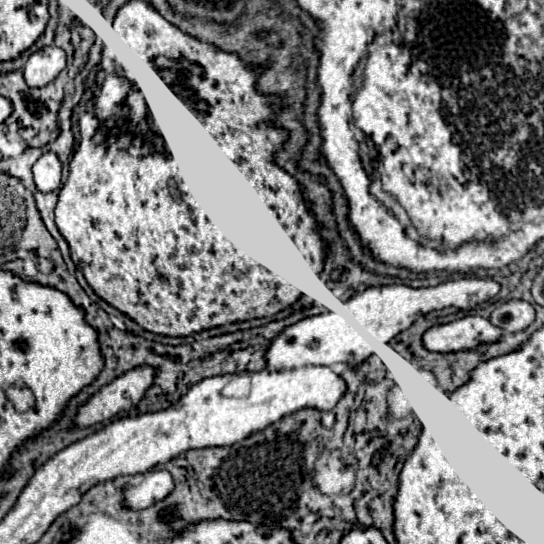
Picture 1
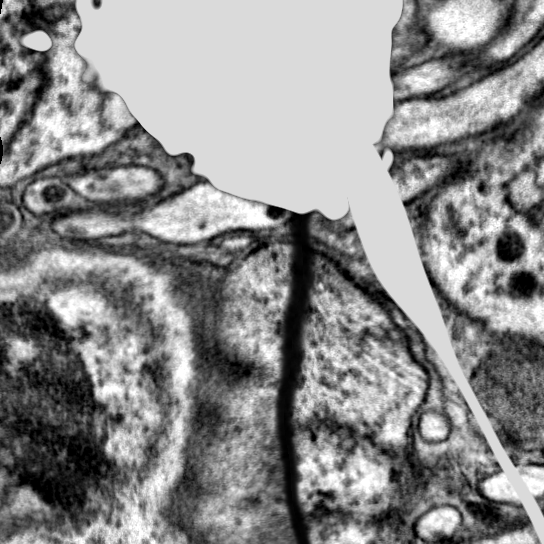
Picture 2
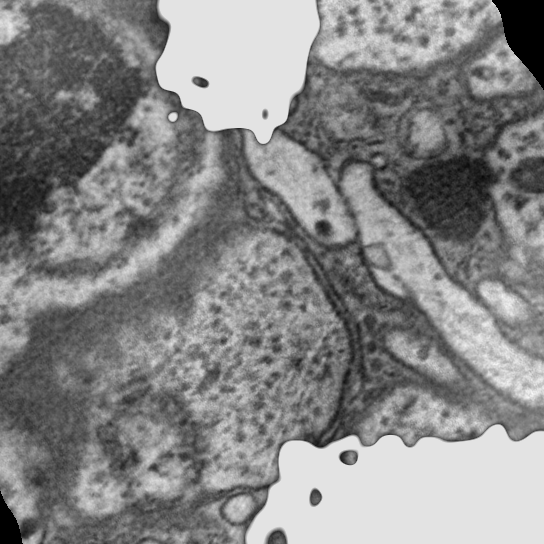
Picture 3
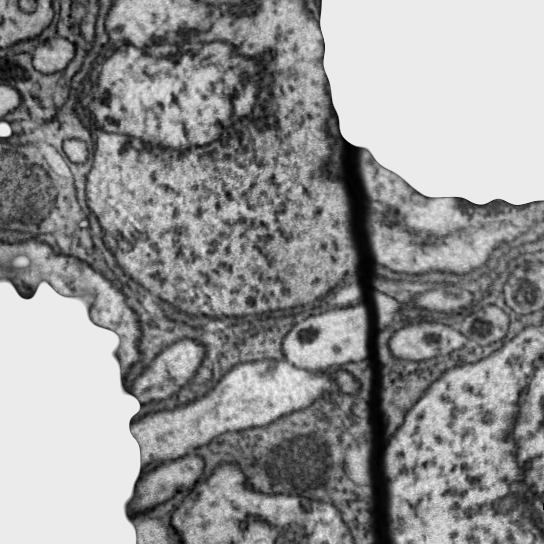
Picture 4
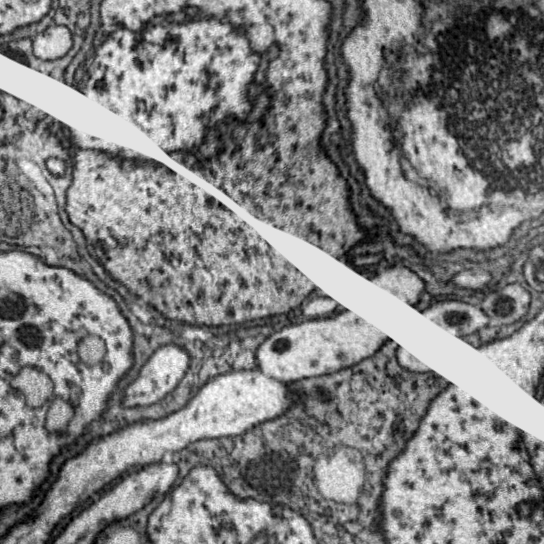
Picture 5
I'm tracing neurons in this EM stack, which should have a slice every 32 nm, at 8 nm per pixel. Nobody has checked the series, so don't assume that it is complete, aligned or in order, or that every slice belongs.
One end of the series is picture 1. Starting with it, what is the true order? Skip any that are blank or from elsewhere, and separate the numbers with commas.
1, 3, 2, 4, 5

